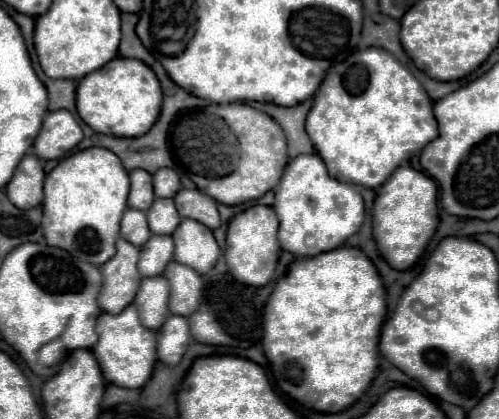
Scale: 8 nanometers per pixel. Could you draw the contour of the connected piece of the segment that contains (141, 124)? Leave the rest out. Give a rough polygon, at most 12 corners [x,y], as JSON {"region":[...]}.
{"region":[[113,58],[77,86],[95,132],[149,132],[163,90],[135,58]]}

